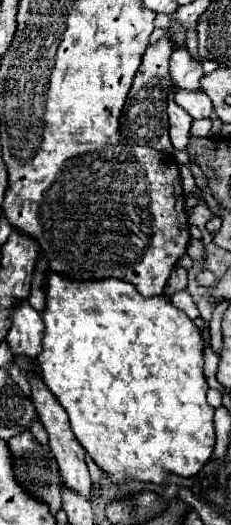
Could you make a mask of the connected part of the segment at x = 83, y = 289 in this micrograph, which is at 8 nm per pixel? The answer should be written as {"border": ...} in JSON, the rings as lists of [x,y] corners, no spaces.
{"border":[[[50,271],[48,273],[48,285],[46,285],[46,307],[40,311],[42,321],[44,321],[44,341],[42,341],[42,351],[36,357],[36,363],[40,367],[40,375],[44,377],[44,383],[48,389],[62,401],[68,417],[70,417],[70,427],[80,441],[80,445],[88,451],[88,455],[94,459],[94,463],[104,469],[112,483],[122,485],[128,479],[138,479],[138,481],[152,481],[152,483],[166,483],[168,473],[176,473],[182,477],[192,477],[196,475],[204,463],[212,457],[214,451],[214,407],[208,405],[206,401],[206,391],[208,383],[202,375],[204,359],[202,359],[202,335],[194,321],[176,305],[172,305],[170,299],[164,295],[156,297],[140,297],[138,289],[128,283],[120,281],[114,277],[100,279],[100,281],[74,281],[70,277],[64,277],[60,273]]]}

